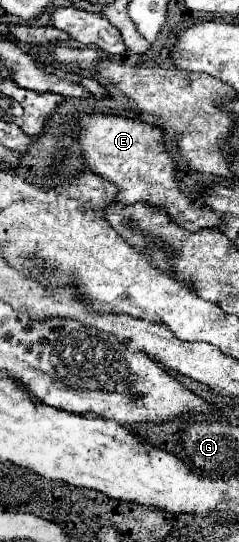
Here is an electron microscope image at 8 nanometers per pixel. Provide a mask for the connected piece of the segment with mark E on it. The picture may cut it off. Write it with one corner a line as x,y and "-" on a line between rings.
81,114
79,124
83,126
77,134
83,164
93,174
99,174
117,186
117,204
129,206
143,202
157,206
171,218
171,222
191,232
215,228
219,224
219,216
213,210
199,206
197,202
193,204
193,200
179,192
177,170
163,146
163,132
159,128
115,114

